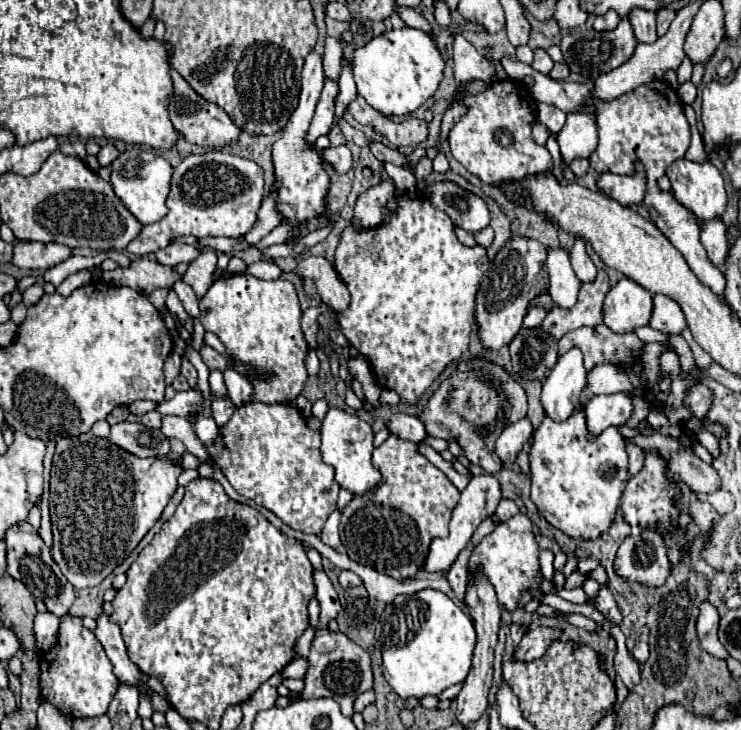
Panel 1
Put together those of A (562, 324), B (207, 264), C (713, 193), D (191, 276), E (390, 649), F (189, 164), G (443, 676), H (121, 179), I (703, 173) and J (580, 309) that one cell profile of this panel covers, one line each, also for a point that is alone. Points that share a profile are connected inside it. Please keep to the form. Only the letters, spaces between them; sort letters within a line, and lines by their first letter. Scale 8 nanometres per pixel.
A J
B D
C I
E G
F
H

